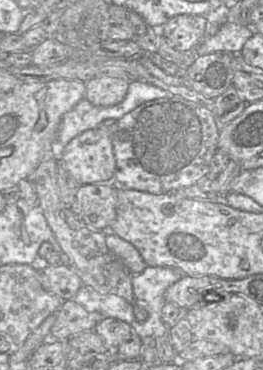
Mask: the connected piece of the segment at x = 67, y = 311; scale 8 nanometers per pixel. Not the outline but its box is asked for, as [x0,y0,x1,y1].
[50,299,103,340]

